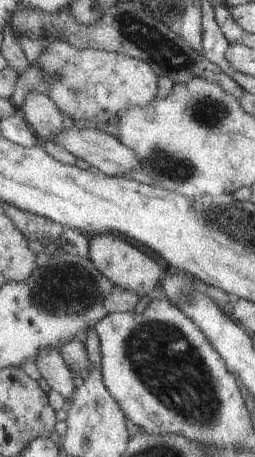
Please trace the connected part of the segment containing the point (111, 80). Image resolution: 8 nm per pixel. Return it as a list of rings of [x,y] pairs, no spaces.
[[[48,36],[39,40],[43,44],[43,52],[35,63],[42,66],[47,86],[51,85],[51,75],[58,71],[58,85],[50,87],[49,96],[67,123],[86,121],[88,128],[93,130],[99,130],[97,127],[106,123],[118,126],[120,113],[130,106],[147,106],[157,97],[158,76],[141,59],[106,50],[78,49],[66,40],[50,39]]]

